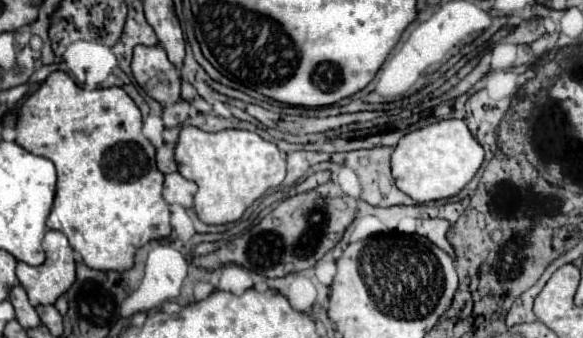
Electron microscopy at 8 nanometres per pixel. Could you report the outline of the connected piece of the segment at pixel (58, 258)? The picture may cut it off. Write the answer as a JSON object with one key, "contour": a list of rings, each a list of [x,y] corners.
{"contour":[[[47,231],[43,239],[43,249],[47,253],[47,259],[39,267],[23,267],[17,263],[17,279],[21,287],[27,291],[29,303],[33,307],[37,305],[53,305],[59,295],[63,295],[75,281],[75,259],[73,259],[73,249],[69,247],[67,237],[61,231]]]}

